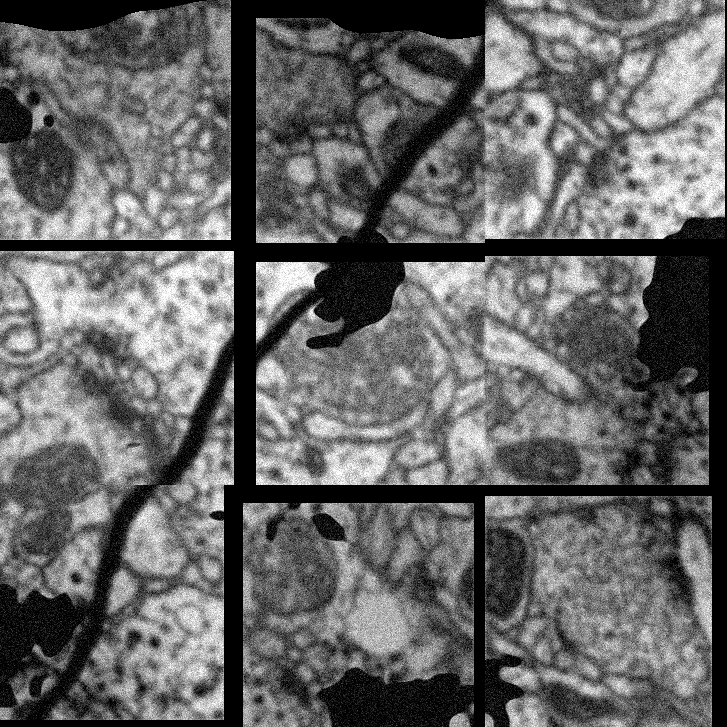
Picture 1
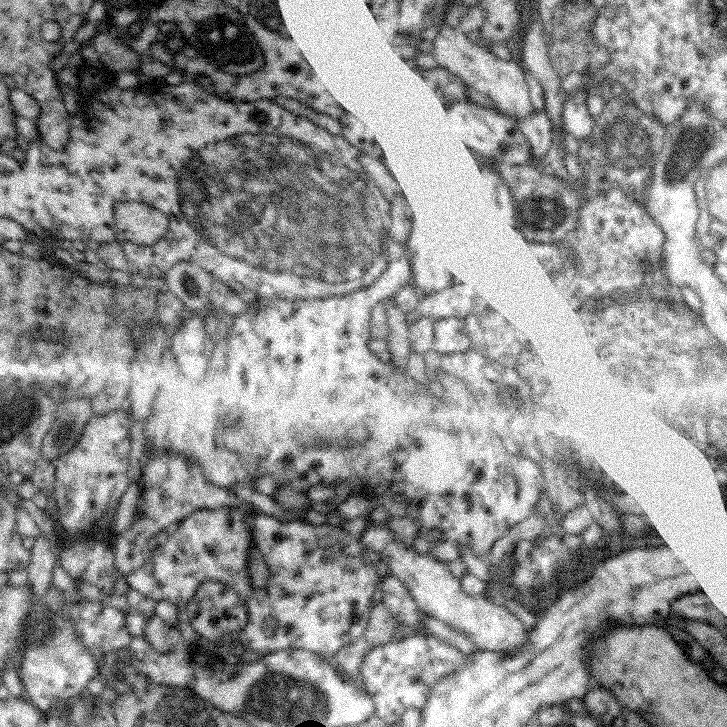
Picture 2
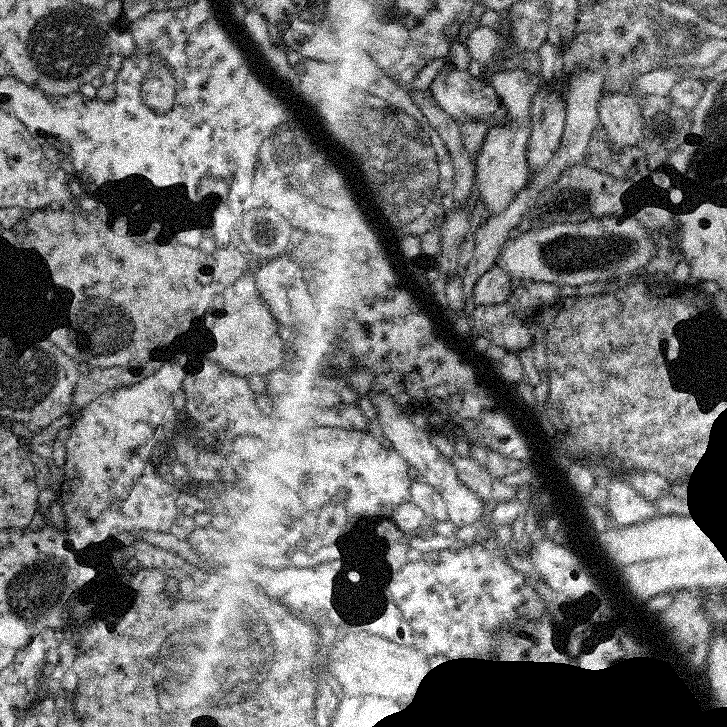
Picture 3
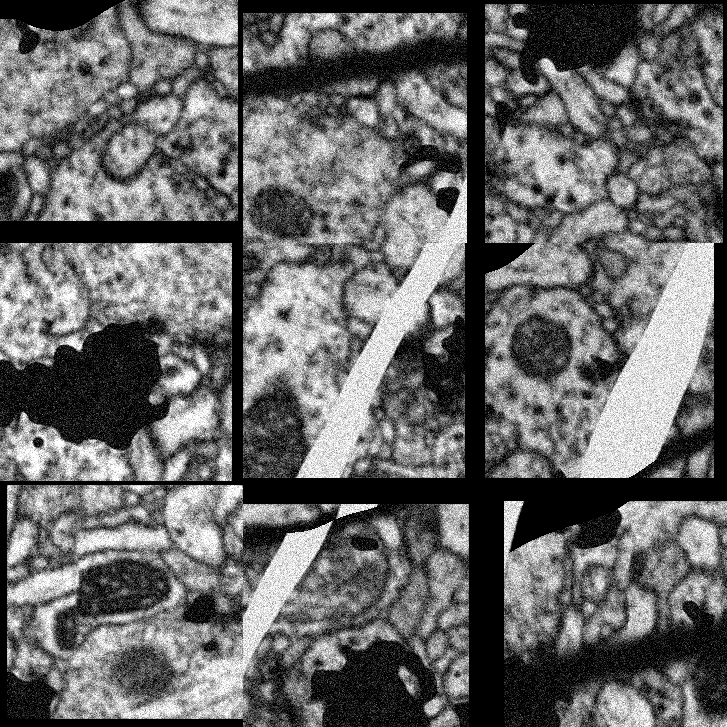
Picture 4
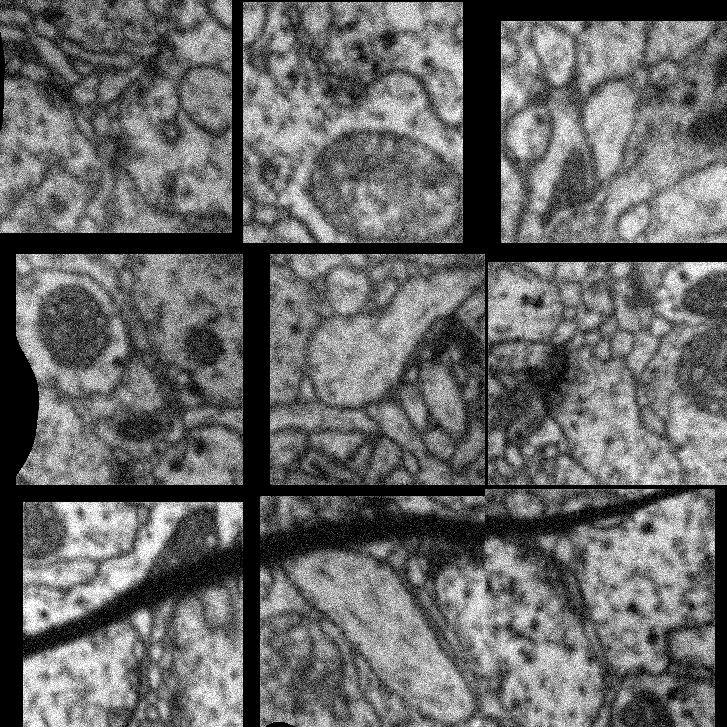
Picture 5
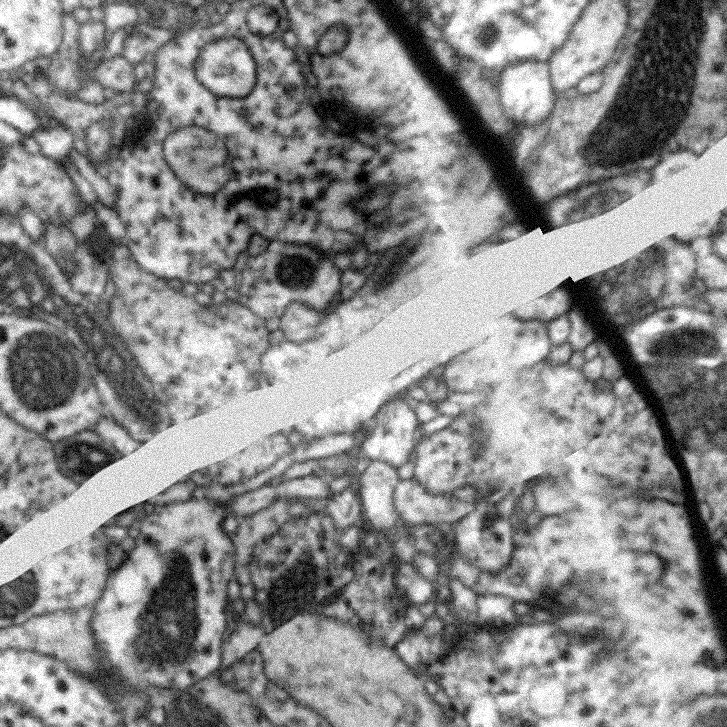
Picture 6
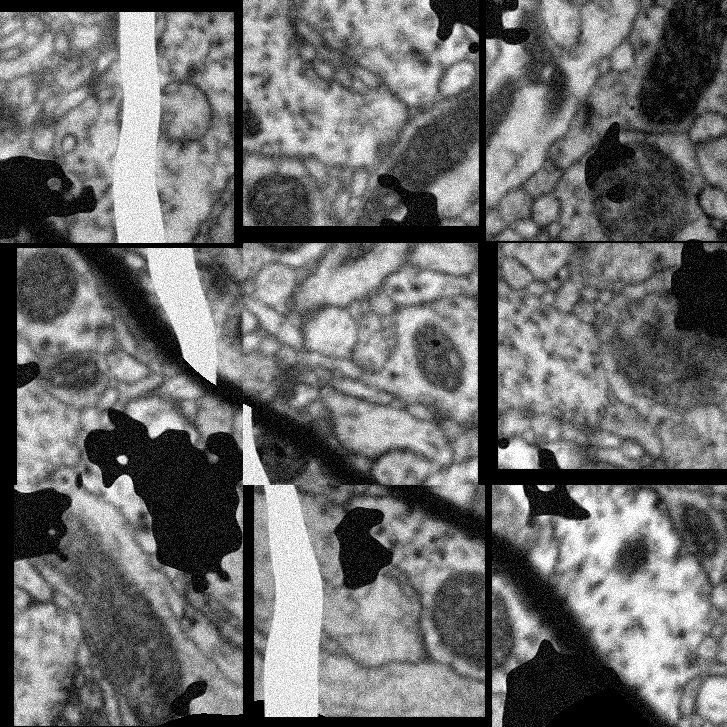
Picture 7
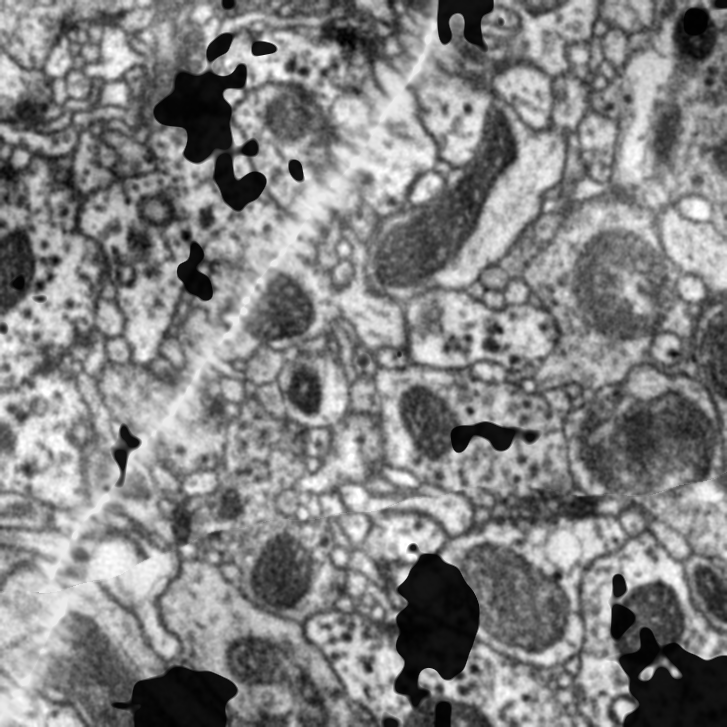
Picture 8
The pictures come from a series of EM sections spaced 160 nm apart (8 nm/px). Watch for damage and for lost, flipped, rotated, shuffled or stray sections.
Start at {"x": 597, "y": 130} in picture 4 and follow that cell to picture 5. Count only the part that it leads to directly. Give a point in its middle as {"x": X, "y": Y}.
{"x": 445, "y": 402}

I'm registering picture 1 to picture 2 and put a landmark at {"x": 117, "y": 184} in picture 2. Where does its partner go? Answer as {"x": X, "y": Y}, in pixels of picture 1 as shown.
{"x": 183, "y": 306}

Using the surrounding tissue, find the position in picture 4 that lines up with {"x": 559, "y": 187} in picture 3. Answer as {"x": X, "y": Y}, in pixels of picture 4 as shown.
{"x": 53, "y": 558}

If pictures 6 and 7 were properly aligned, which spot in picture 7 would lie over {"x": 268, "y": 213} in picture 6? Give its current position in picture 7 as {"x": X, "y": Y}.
{"x": 251, "y": 136}

